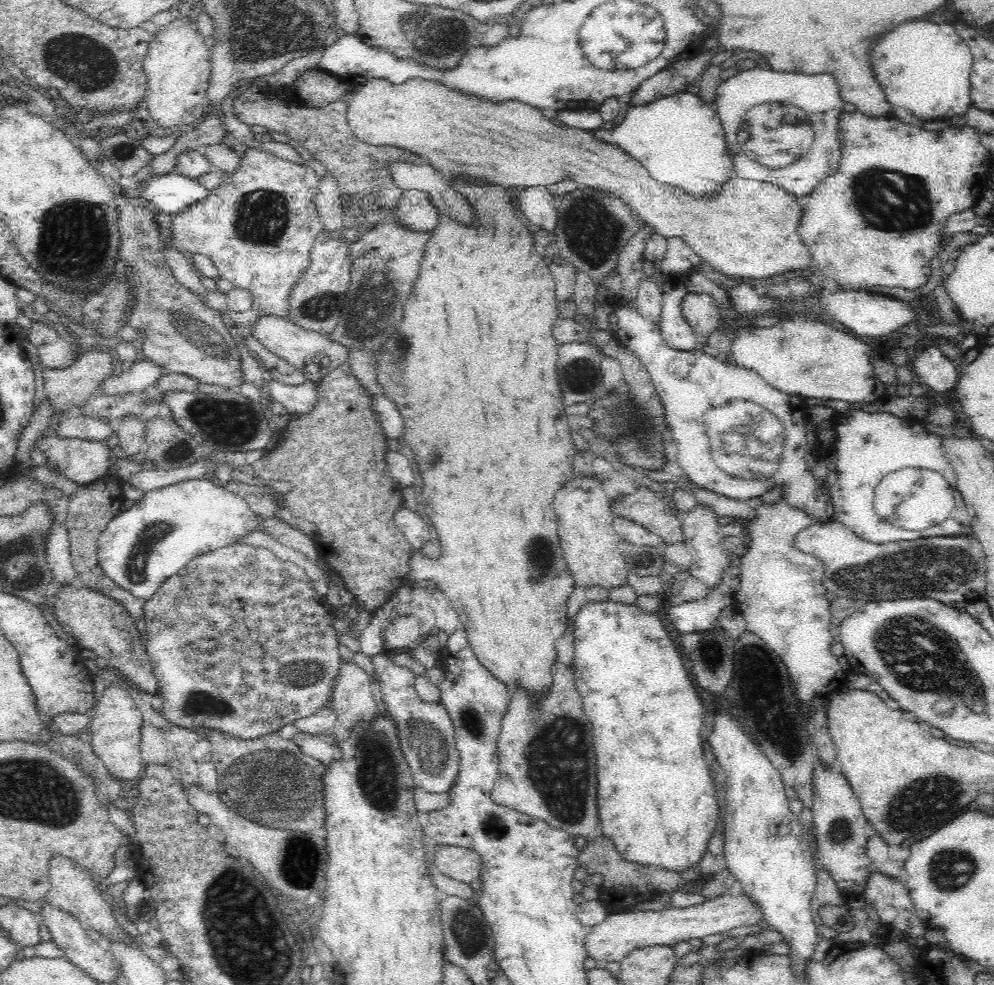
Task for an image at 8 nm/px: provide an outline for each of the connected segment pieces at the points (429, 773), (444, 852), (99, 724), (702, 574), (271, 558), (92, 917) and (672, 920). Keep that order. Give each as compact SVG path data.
M382 652L371 657L379 682L387 716L394 721L400 749L410 766L416 786L432 794L448 792L456 785L460 752L456 747L452 721L440 702L425 702L420 699L414 680L416 674L407 667L397 666Z
M438 845L433 857L436 872L444 876L468 885L480 878L480 855L468 848Z
M108 685L92 709L90 716L91 720L89 721L88 728L89 732L92 733L92 741L90 744L94 754L96 754L98 759L105 765L110 776L116 777L125 786L135 783L142 776L142 770L144 768L140 751L143 716L133 701L133 698L128 692L120 688L120 686Z
M697 504L687 514L681 516L681 529L683 530L683 539L692 557L692 564L689 568L690 574L700 582L705 584L708 590L714 590L722 580L722 574L725 568L729 566L728 554L722 546L723 535L720 533L718 516L709 508Z
M238 542L193 559L176 576L170 576L162 584L162 588L145 601L143 606L144 620L146 620L144 627L148 633L145 651L152 661L158 692L164 701L163 717L182 728L204 727L231 734L242 740L256 740L260 736L276 733L284 724L292 724L294 720L312 716L320 708L327 706L333 695L334 680L340 672L341 656L338 652L338 637L334 629L334 618L337 614L326 601L326 597L316 593L304 569L292 562L282 561L268 548Z
M52 854L52 858L48 862L48 876L50 888L47 896L43 899L46 903L54 908L63 909L76 917L76 920L79 920L80 924L96 938L105 937L109 941L113 940L120 944L132 944L132 937L116 921L110 911L110 905L102 899L96 885L92 882L90 873L85 868L59 854Z
M741 890L726 893L714 899L685 907L667 906L661 911L628 910L625 913L611 913L606 920L588 928L584 948L590 956L604 965L607 962L620 962L624 956L634 949L646 946L668 946L673 948L678 942L704 938L710 934L720 934L737 926L752 926L762 923L762 913L753 900Z

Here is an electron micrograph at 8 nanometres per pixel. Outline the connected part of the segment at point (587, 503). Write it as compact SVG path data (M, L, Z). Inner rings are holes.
M578 476L576 480L568 482L556 494L552 508L558 516L560 544L568 562L568 570L572 574L573 586L599 586L610 590L627 584L630 571L623 559L623 541L614 530L611 500L602 489L601 476Z

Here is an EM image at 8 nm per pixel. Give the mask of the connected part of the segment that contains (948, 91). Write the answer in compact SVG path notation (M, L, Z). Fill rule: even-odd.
M906 22L872 46L868 55L876 81L886 92L886 100L892 106L904 106L924 122L963 116L972 105L969 82L972 54L950 24Z

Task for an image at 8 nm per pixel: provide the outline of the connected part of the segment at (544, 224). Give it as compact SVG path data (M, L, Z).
M546 186L529 187L520 198L519 210L527 223L536 224L546 232L554 233L557 212L554 197Z

